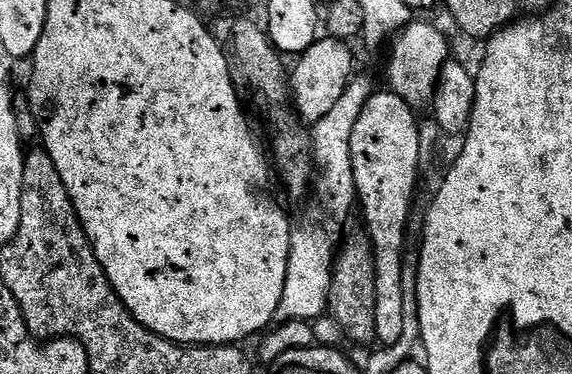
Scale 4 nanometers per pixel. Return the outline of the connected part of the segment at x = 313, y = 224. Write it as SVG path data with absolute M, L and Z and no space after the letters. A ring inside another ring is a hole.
M360 75L351 78L350 84L344 89L344 97L340 97L340 101L332 105L328 114L313 124L312 154L316 164L316 191L322 196L315 201L308 217L291 230L284 294L274 314L277 324L289 320L311 322L323 316L329 306L338 232L342 229L339 223L347 219L352 207L356 205L352 173L352 129L356 129L356 120L360 118L360 113L364 113L364 105L376 91L373 81L366 75Z

